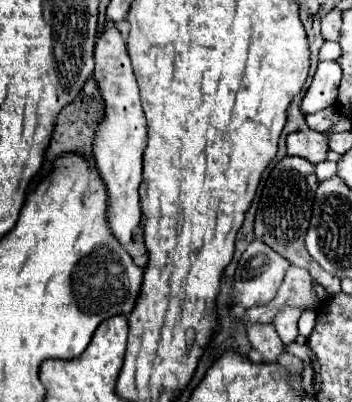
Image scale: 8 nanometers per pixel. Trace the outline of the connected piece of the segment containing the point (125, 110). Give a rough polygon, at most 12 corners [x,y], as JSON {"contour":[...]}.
{"contour":[[113,22],[95,46],[105,118],[95,164],[119,244],[141,220],[147,144],[127,46]]}

